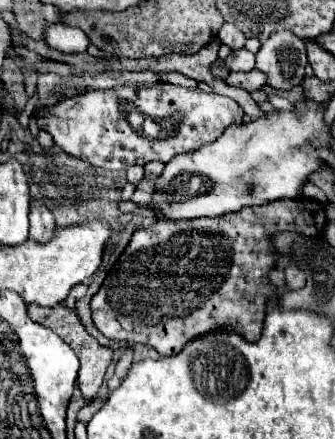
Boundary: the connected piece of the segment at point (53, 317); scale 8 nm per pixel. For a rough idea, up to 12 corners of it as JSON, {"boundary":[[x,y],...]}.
{"boundary":[[66,304],[28,306],[80,360],[78,386],[96,398],[114,356]]}

